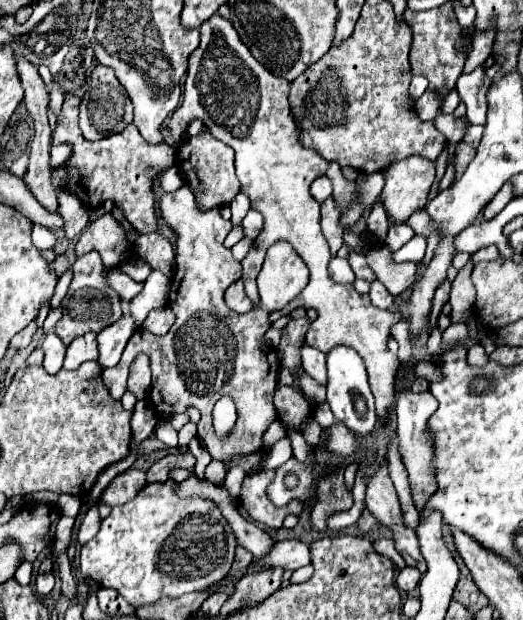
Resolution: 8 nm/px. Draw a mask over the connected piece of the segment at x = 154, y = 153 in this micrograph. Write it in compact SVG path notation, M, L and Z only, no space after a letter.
M71 94L65 96L61 114L57 116L57 128L53 134L53 144L59 142L71 142L73 144L73 156L67 160L69 178L63 186L63 190L75 194L87 208L97 208L105 200L113 200L117 208L123 210L129 224L139 232L155 232L157 230L157 214L155 214L155 198L151 194L151 182L153 172L165 170L175 164L175 150L167 146L165 142L151 144L143 137L132 123L123 132L113 134L111 138L103 138L99 142L87 142L81 136L77 114L79 114L79 102L81 98L75 98Z

